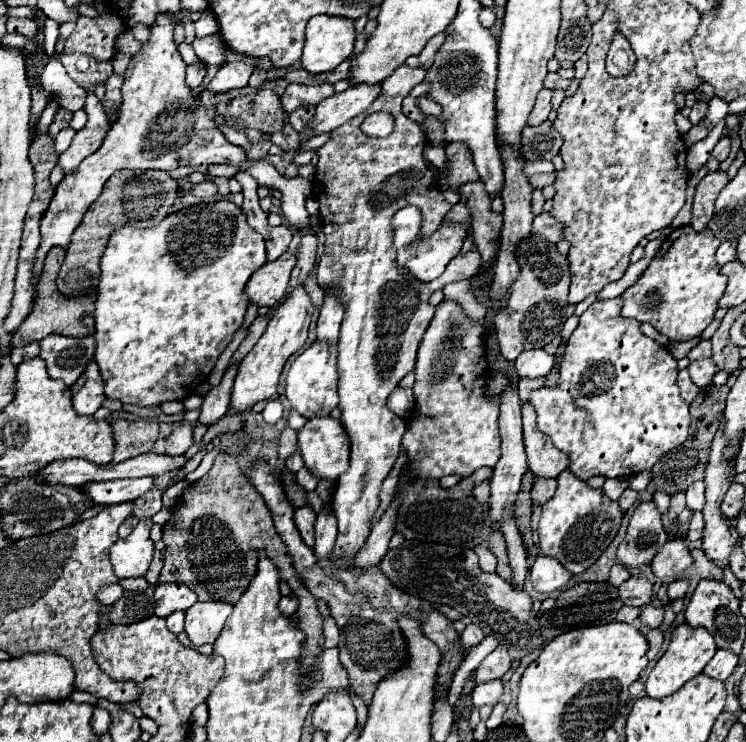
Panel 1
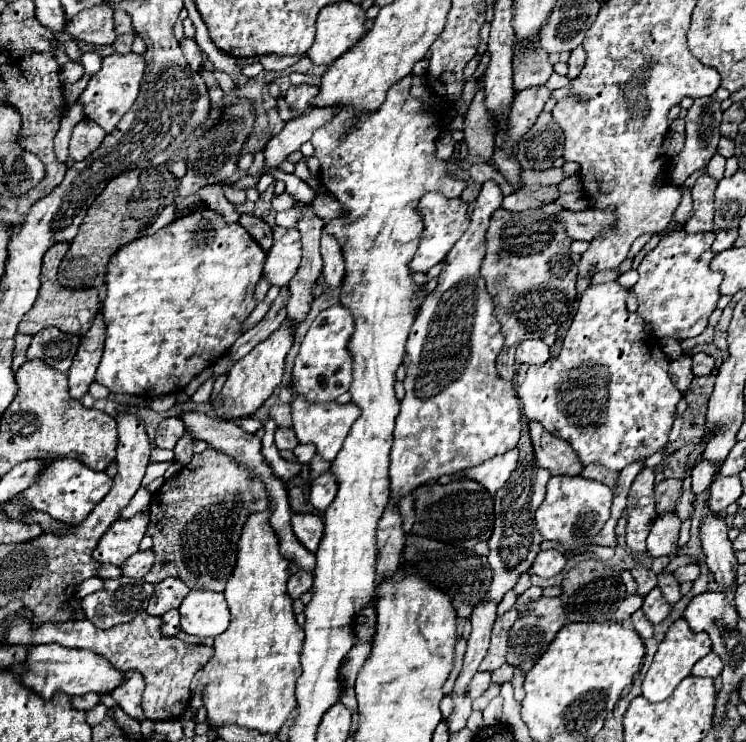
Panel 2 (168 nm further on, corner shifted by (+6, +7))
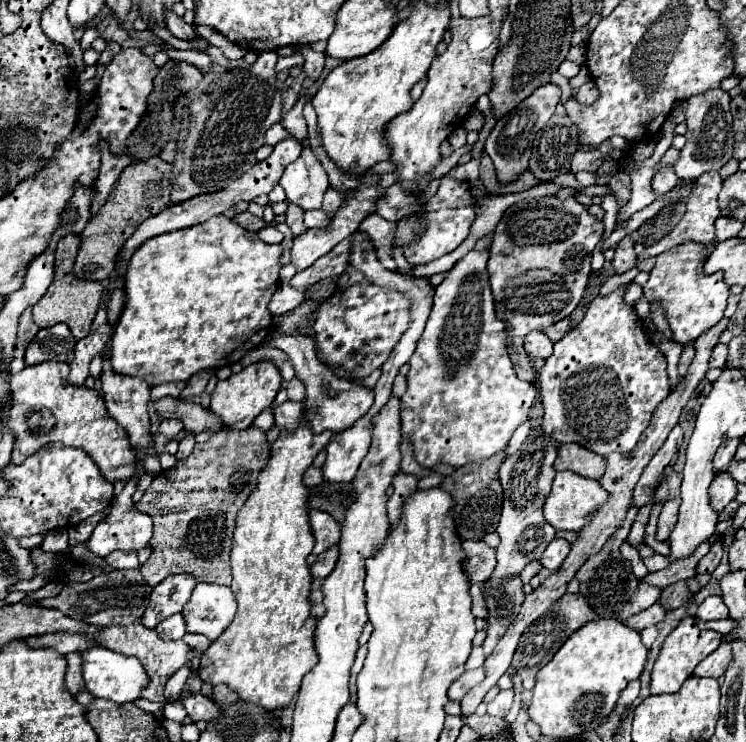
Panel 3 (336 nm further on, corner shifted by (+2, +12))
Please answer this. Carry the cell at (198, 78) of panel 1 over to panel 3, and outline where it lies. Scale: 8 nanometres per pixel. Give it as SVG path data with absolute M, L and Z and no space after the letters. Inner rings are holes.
M173 10L165 12L165 26L167 30L175 36L175 38L181 38L181 40L191 40L195 38L195 30L191 24L187 24L181 16L177 16Z

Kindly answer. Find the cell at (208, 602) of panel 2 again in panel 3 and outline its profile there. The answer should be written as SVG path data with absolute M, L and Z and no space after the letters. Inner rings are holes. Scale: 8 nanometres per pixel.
M201 582L195 586L181 614L185 618L187 632L215 640L231 624L235 610L237 604L229 586Z

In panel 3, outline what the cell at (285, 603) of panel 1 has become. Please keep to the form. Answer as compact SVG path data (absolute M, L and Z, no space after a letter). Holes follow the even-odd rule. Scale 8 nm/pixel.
M337 544L333 548L329 548L327 552L317 556L317 562L311 566L313 578L329 576L329 572L333 572L333 564L337 564Z

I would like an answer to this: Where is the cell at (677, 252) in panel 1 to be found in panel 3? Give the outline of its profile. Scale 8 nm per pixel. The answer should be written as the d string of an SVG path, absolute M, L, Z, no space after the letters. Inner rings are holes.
M685 242L677 248L671 248L669 252L659 254L649 282L643 288L643 294L649 302L659 302L663 306L669 328L673 332L673 342L693 342L723 318L729 286L723 282L721 274L703 274L703 262L713 248L715 244L711 248L705 248L695 242Z

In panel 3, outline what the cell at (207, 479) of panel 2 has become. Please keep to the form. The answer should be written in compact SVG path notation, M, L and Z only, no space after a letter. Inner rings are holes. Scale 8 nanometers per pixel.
M251 426L247 430L223 430L211 434L205 444L195 444L193 452L185 460L177 460L177 464L169 470L159 472L145 496L135 504L135 510L147 512L153 518L153 536L149 540L151 556L141 566L141 572L149 586L157 586L169 574L191 574L197 582L211 584L231 584L231 566L229 552L235 530L235 516L239 508L247 502L251 490L257 486L257 476L261 468L269 460L269 442L263 430Z

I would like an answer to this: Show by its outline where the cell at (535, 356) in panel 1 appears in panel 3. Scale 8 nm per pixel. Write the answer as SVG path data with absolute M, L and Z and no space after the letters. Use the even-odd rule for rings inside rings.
M531 332L525 336L525 352L531 358L549 358L553 354L553 342L545 332Z

